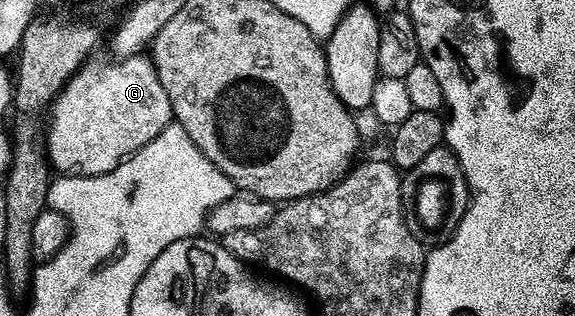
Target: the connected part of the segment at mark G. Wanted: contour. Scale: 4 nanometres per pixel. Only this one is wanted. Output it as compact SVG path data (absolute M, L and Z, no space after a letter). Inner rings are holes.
M140 53L114 63L114 67L107 68L101 79L95 80L89 88L81 88L89 79L87 72L77 72L66 83L64 94L52 104L53 120L47 123L47 158L58 172L66 175L107 173L112 167L117 167L124 159L135 154L140 147L147 145L147 141L159 137L165 126L174 122L171 101L167 101L167 93L163 93L163 85L153 67L152 58ZM69 109L77 116L71 115L67 118Z

